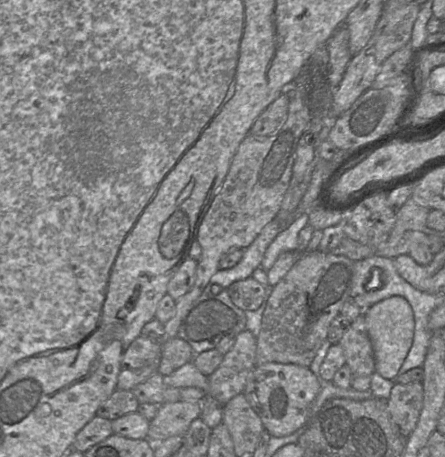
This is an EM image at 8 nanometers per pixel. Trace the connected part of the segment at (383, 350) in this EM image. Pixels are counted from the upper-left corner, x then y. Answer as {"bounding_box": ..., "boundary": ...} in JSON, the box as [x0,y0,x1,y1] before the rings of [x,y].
{"bounding_box":[365,296,415,380],"boundary":[[[391,296],[371,306],[365,322],[373,346],[375,371],[385,379],[395,380],[413,342],[415,321],[411,305],[401,296]]]}

